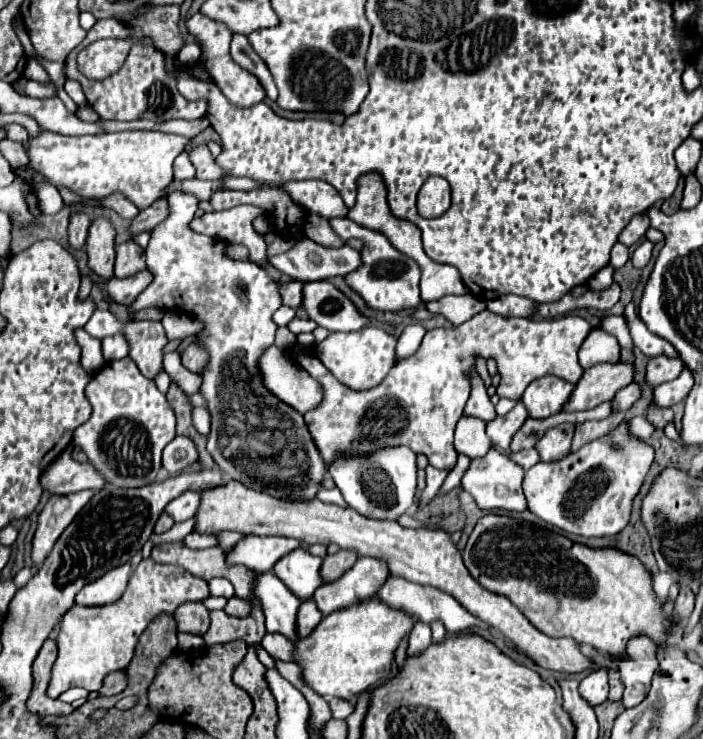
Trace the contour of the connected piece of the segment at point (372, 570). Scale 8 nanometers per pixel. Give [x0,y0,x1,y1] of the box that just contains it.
[315,556,389,616]

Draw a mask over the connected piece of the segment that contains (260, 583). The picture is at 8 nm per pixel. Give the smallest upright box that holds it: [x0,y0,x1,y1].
[253,572,301,642]

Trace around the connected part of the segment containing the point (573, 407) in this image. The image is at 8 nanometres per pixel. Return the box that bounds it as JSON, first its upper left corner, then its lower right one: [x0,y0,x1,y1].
[565,362,635,412]

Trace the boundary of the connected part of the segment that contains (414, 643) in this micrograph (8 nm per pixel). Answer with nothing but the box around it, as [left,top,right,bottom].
[407,622,431,656]

